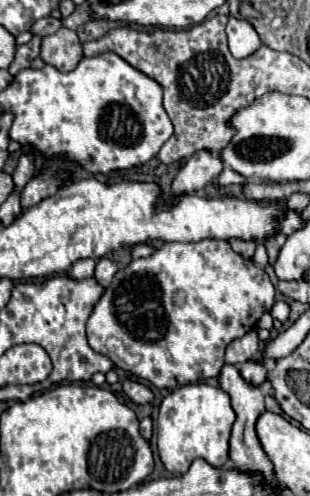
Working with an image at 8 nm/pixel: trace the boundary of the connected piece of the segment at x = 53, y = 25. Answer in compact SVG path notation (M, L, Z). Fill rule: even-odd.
M46 17L46 19L38 19L38 21L36 21L36 23L30 27L30 33L32 33L32 35L46 37L46 35L52 35L52 33L56 33L60 27L62 27L60 19Z

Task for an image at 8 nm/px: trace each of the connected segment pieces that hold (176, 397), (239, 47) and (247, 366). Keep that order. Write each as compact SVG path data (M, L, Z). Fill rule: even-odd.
M192 383L192 385L182 385L168 393L160 405L160 413L157 418L157 449L164 467L172 475L184 475L192 461L196 457L208 461L212 467L222 467L228 461L228 439L230 439L230 429L234 423L234 411L230 405L230 397L220 389L212 387L208 383Z
M230 17L226 33L228 33L228 47L230 47L232 55L238 59L248 57L262 45L260 37L256 35L256 29L244 19Z
M246 361L246 363L242 363L240 367L238 367L238 371L240 371L240 375L242 375L242 379L246 381L246 383L252 383L254 387L260 387L264 381L266 381L266 367L262 365L262 363L256 363L256 361Z

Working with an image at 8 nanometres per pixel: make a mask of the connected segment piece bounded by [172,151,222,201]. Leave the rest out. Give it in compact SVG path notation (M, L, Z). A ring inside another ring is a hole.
M208 151L192 155L184 165L172 181L172 201L176 201L180 195L190 195L204 189L222 171L222 159Z

